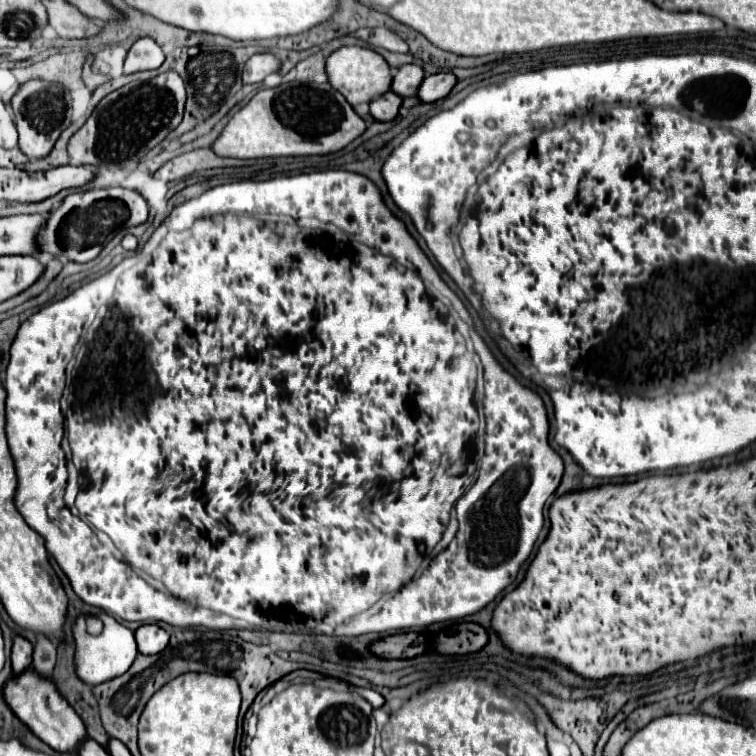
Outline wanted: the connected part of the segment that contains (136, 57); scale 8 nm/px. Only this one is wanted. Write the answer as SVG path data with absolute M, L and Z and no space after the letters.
M140 38L132 44L128 58L124 62L124 74L142 72L142 70L156 70L164 62L162 48L152 38Z

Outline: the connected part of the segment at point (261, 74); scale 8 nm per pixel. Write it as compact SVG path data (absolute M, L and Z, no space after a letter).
M254 54L246 64L242 72L244 84L256 84L262 82L268 74L280 70L280 60L274 54Z

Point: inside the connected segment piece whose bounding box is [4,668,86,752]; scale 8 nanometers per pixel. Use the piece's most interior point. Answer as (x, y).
(36, 700)

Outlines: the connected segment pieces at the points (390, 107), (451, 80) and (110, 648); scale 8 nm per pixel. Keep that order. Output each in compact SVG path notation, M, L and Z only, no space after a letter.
M388 90L384 92L384 96L378 96L376 100L370 102L370 114L378 120L378 122L388 122L398 114L402 98L396 96L396 92Z
M452 72L430 74L422 80L416 96L420 98L420 102L436 102L436 100L448 96L448 92L452 90L454 84L456 84L456 76Z
M102 614L102 622L104 622L104 630L98 636L94 636L86 630L86 620L82 616L76 620L76 626L74 626L76 672L84 682L88 682L92 686L96 686L104 680L112 680L114 676L122 676L132 666L132 660L138 654L132 630L128 630L126 626L122 626L118 620L114 620L108 614Z

